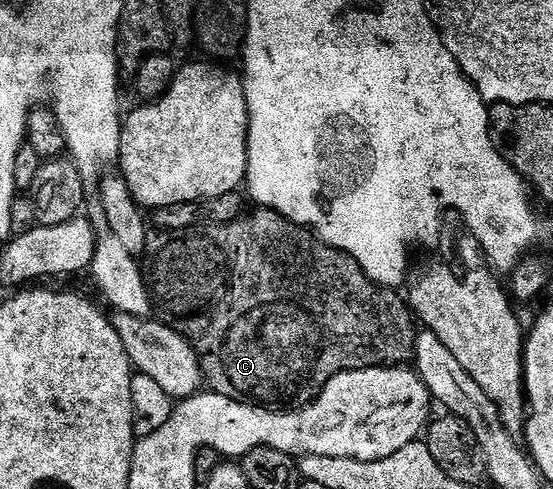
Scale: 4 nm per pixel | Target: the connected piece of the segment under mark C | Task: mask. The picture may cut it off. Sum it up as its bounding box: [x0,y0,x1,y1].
[144,206,416,410]

